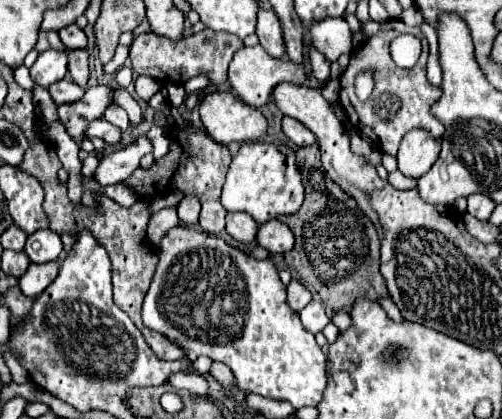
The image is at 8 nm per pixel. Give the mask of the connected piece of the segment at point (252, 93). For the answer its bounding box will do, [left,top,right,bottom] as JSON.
[229,46,305,108]

